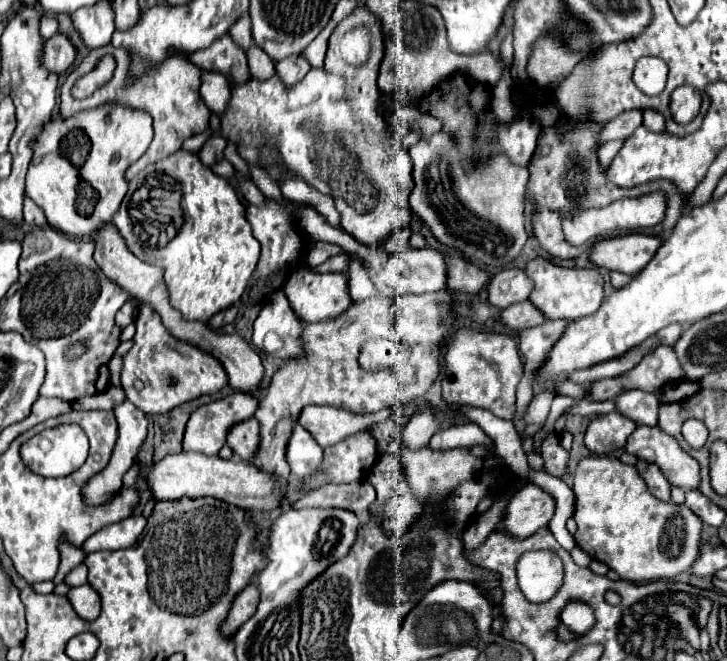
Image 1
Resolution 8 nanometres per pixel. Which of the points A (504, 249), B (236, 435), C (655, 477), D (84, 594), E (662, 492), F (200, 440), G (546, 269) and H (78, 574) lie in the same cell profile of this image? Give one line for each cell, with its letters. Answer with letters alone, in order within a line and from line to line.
A
B
C E
D
F
G
H

